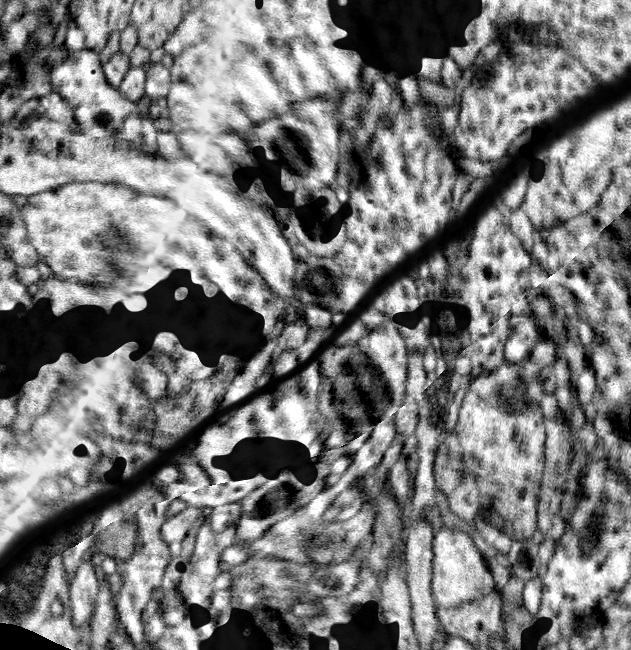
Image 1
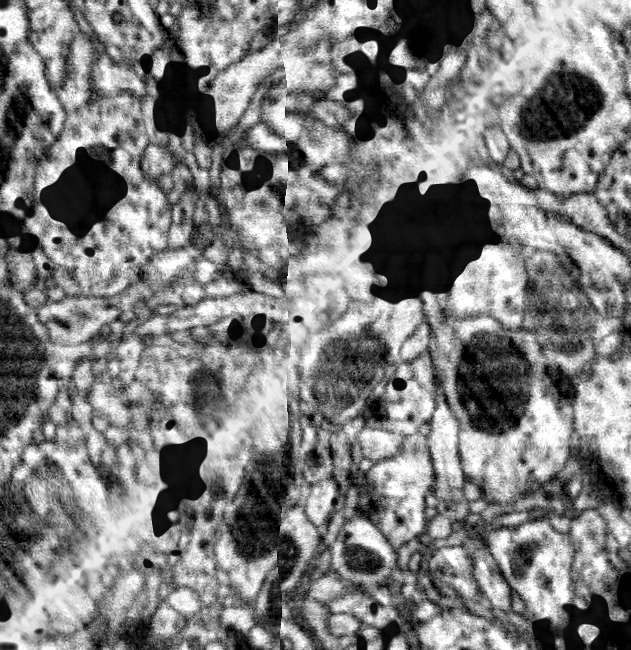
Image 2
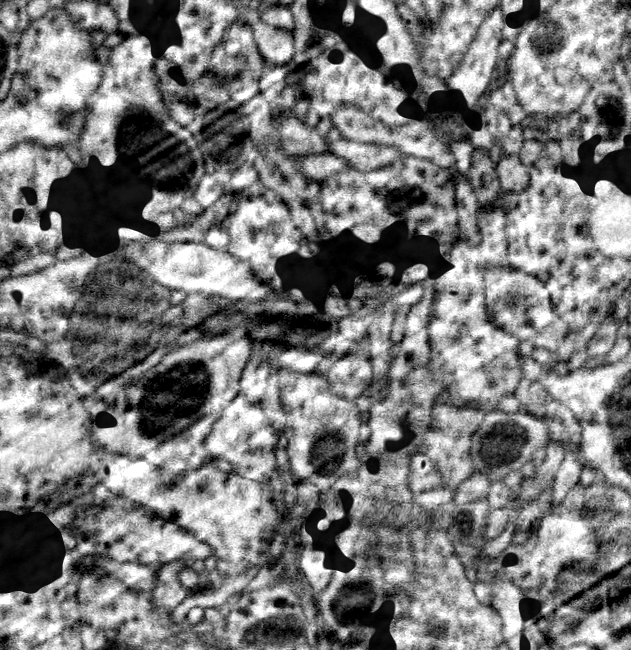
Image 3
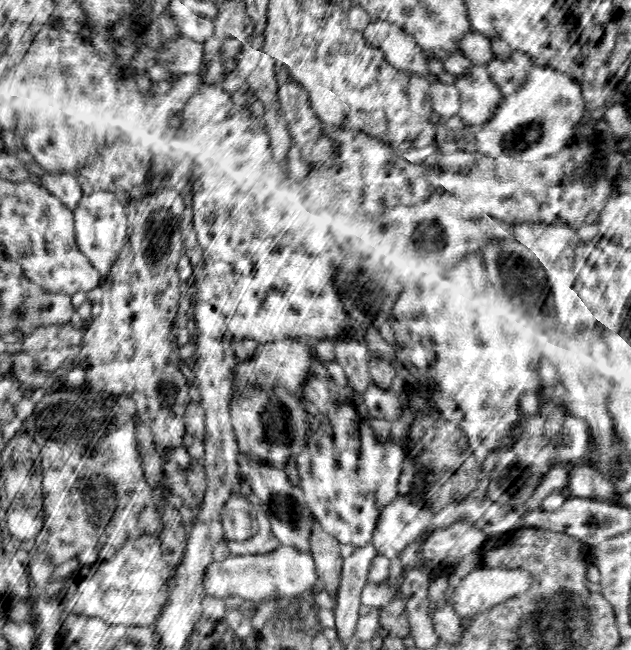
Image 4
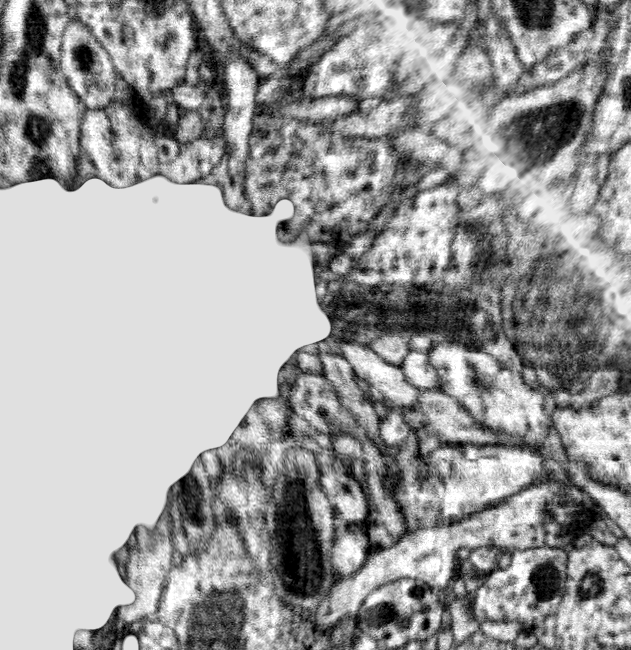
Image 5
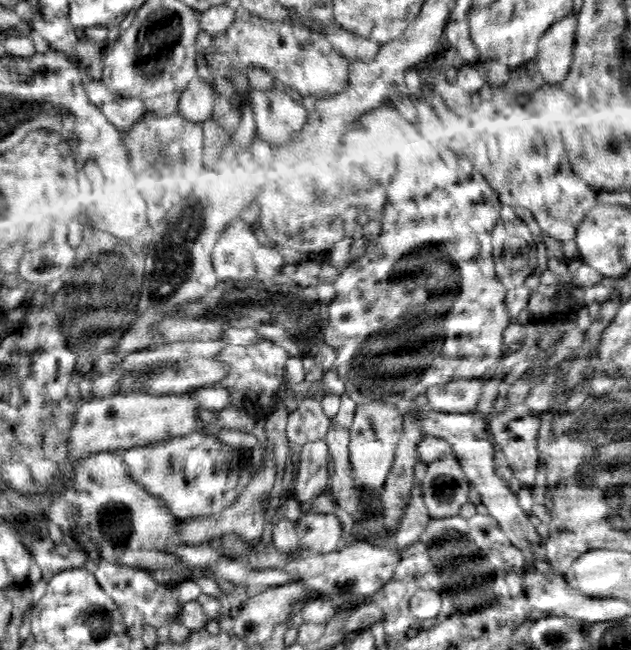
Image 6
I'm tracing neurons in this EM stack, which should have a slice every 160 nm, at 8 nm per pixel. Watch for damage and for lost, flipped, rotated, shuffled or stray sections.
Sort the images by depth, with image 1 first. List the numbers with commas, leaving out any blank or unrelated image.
1, 4, 6, 5, 3, 2

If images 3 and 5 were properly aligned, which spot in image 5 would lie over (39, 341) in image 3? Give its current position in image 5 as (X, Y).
(628, 357)

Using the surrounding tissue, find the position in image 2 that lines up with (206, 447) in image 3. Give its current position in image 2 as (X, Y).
(450, 406)

